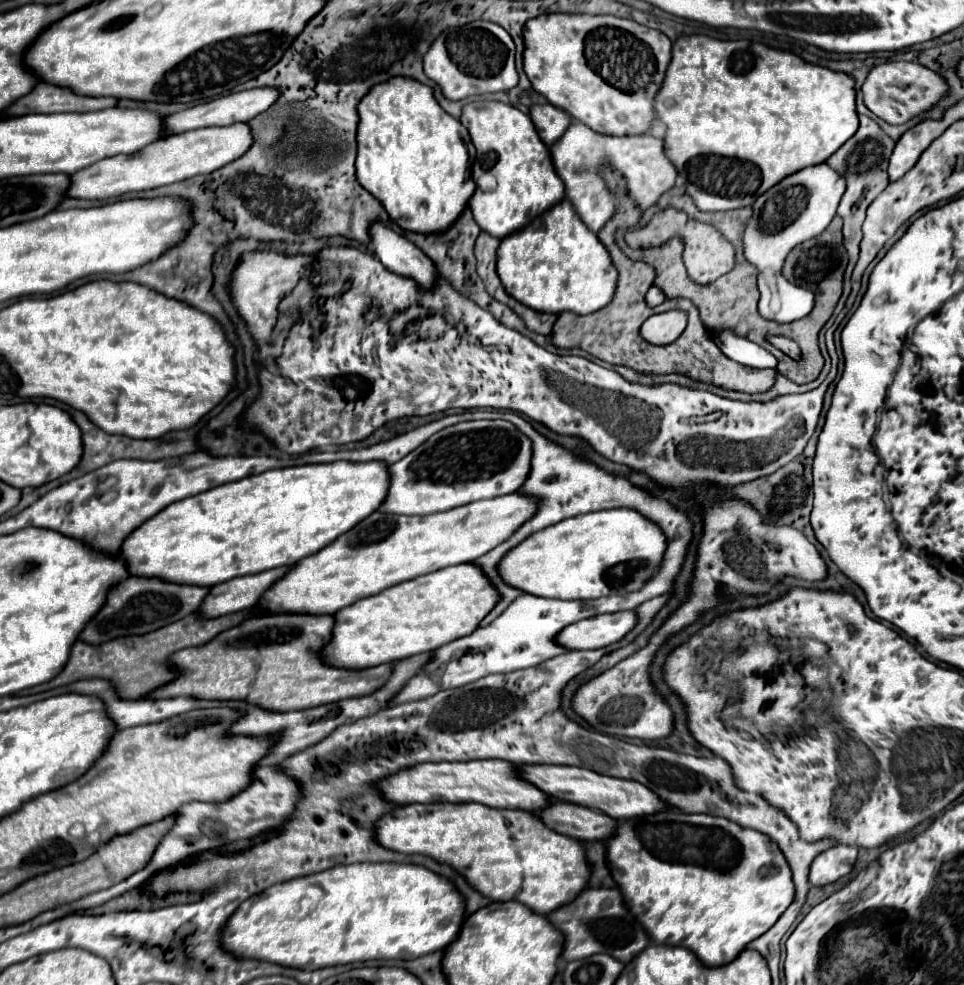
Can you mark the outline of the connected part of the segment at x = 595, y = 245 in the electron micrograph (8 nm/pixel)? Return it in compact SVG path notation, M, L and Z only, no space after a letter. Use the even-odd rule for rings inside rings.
M569 200L535 218L523 232L501 242L497 272L503 288L517 302L537 312L591 314L605 308L615 294L617 268L601 240L581 222Z

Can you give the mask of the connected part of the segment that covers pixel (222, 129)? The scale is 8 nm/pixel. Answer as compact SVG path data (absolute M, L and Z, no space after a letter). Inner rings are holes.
M235 122L229 126L211 126L211 128L199 128L199 130L175 134L175 136L157 140L155 144L149 144L141 152L135 152L129 156L119 154L113 158L105 158L95 162L89 168L83 168L81 172L75 172L71 176L69 196L87 198L87 200L107 200L127 192L151 190L151 188L167 186L199 174L211 174L215 172L215 168L223 168L223 164L231 164L231 160L237 160L239 156L243 156L253 142L255 138L247 122Z

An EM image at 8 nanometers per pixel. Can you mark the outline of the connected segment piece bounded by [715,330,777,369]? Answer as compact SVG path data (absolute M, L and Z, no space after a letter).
M721 330L715 334L715 342L729 360L745 366L764 369L775 368L777 365L777 360L771 353L757 346L755 342L749 342L747 338L739 336L737 332Z

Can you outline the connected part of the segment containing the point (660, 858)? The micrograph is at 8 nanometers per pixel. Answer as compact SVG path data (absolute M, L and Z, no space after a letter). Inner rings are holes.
M675 810L627 820L619 826L619 832L607 840L607 864L623 892L627 908L647 930L649 938L655 944L689 948L701 964L709 968L735 960L739 952L743 952L751 940L763 936L795 900L791 870L777 844L757 830L741 828L727 818L709 814Z

